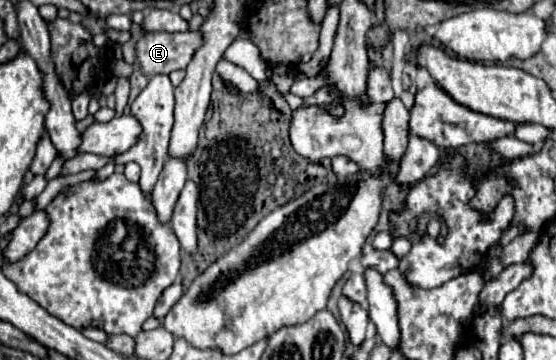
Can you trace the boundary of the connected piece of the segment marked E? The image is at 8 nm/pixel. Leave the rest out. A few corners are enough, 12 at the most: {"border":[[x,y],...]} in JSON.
{"border":[[144,32],[136,62],[146,78],[186,68],[200,32]]}

